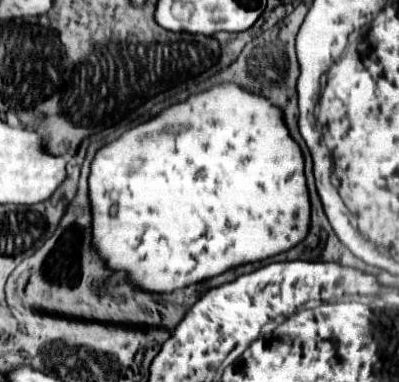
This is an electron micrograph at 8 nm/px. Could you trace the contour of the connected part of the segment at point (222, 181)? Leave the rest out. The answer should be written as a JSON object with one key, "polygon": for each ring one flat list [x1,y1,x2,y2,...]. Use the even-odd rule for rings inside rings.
{"polygon":[[227,83,213,85,211,89,207,89,203,93,191,95,187,101,165,109,155,119,141,123,135,129,125,131,117,141,99,149,95,155,95,161,91,165,89,197,91,197,91,211,93,211,93,241,95,241,95,247,99,249,99,255,107,261,107,267,111,267,115,271,123,269,131,275,131,279,135,281,137,287,143,287,147,291,161,291,161,293,165,293,165,291,169,293,169,291,187,287,189,283,199,283,201,279,215,277,231,267,261,261,261,259,267,259,271,255,291,249,293,245,297,245,303,239,303,235,307,235,309,209,311,209,309,193,307,193,307,185,305,185,305,173,303,173,303,155,301,155,299,145,291,139,287,127,283,125,281,111,277,107,273,107,267,99,261,99,257,95,243,91,241,87,227,85],[291,161,295,163,295,169,297,169,297,171,293,171,295,179,297,179,297,193,295,193,295,187,291,191,291,183,293,183,291,181,293,175,289,171]]}

